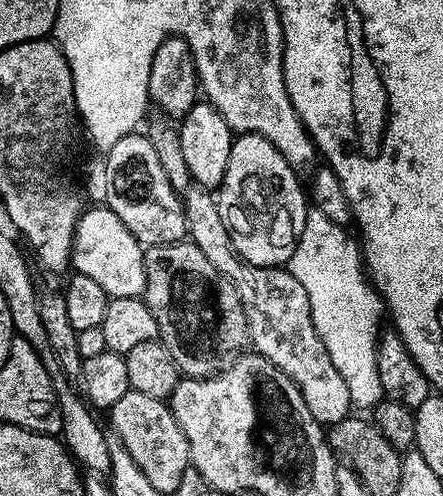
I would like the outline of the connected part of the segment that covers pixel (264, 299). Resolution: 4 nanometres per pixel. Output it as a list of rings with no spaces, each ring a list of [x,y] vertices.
[[[191,183],[184,193],[184,211],[186,214],[186,230],[190,243],[200,246],[200,251],[208,257],[208,262],[220,270],[236,286],[236,294],[240,294],[240,302],[244,306],[244,314],[248,318],[250,344],[257,355],[272,362],[300,390],[304,398],[304,406],[316,418],[316,422],[329,426],[345,420],[351,415],[352,405],[348,398],[348,385],[340,378],[336,366],[332,366],[332,358],[328,358],[328,350],[324,350],[324,342],[320,342],[320,334],[316,334],[316,326],[312,322],[312,306],[308,306],[308,294],[304,294],[304,286],[292,278],[285,267],[265,268],[248,262],[230,247],[228,226],[224,226],[224,218],[220,218],[220,210],[215,193],[200,184]]]

